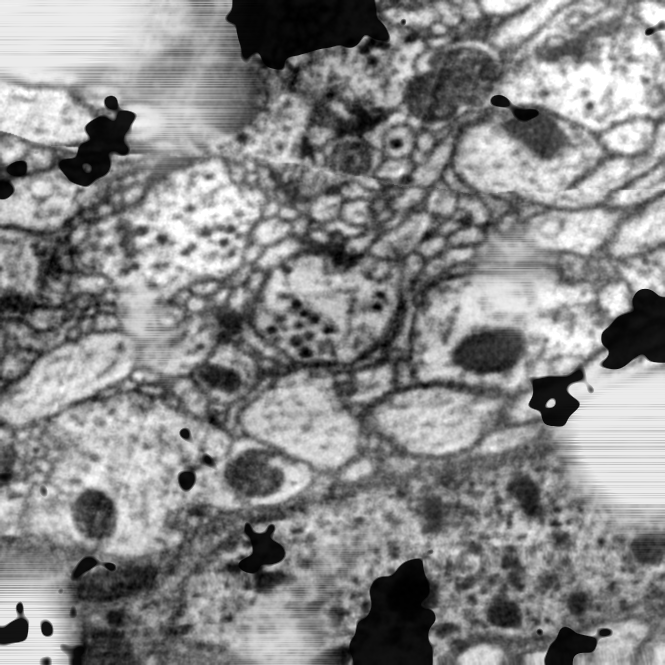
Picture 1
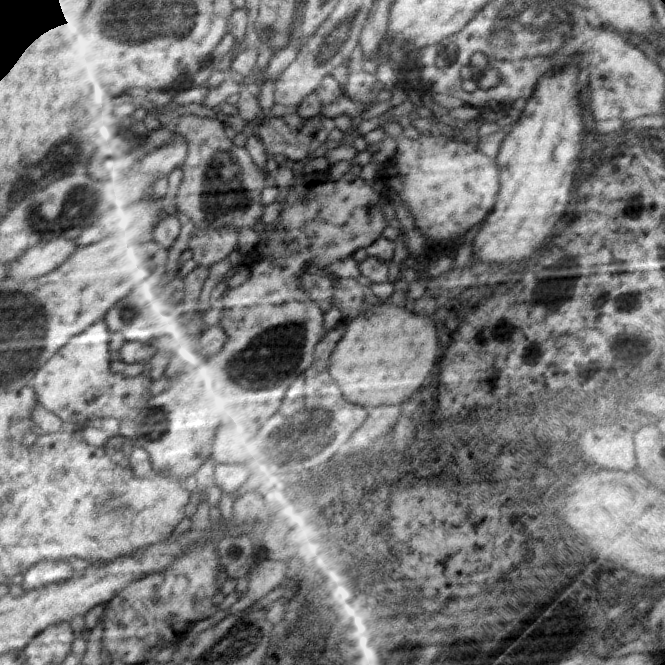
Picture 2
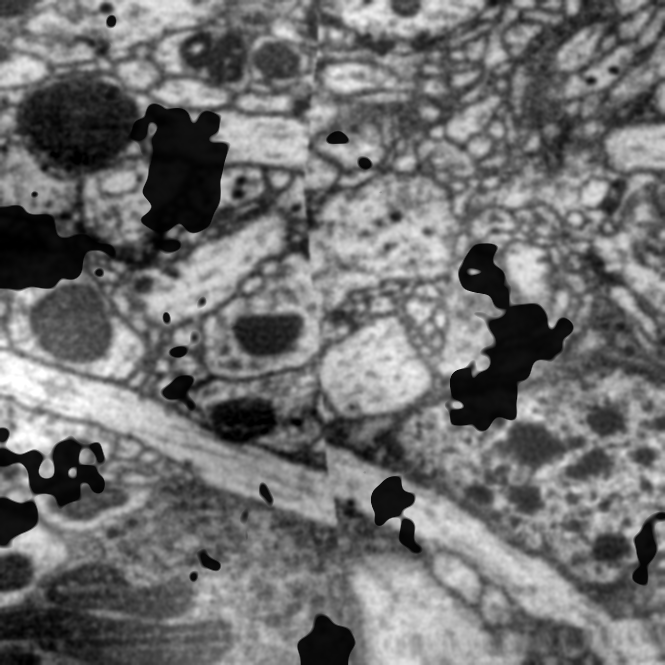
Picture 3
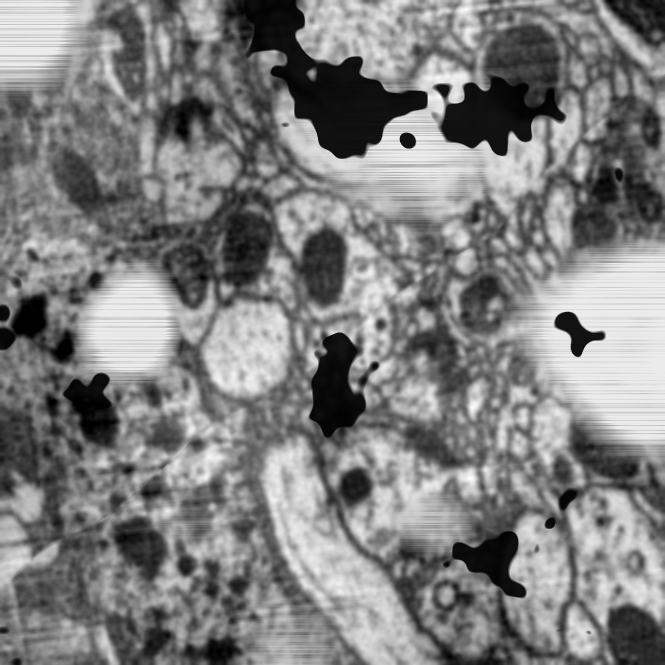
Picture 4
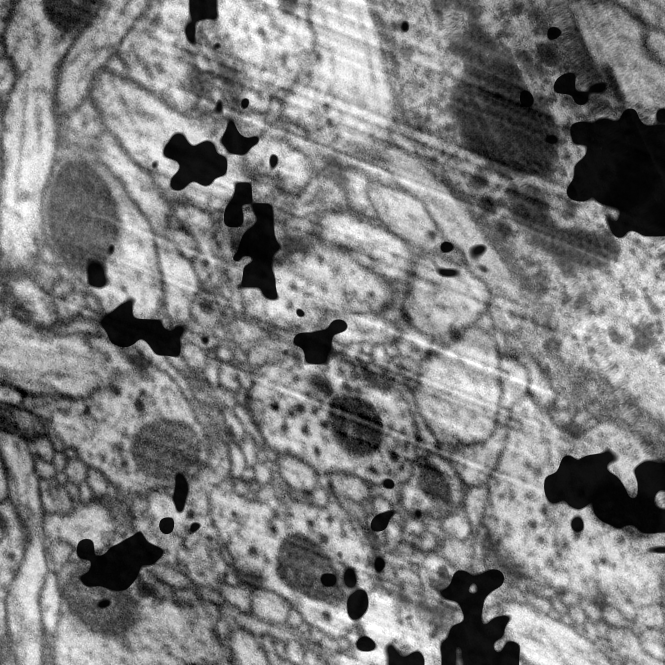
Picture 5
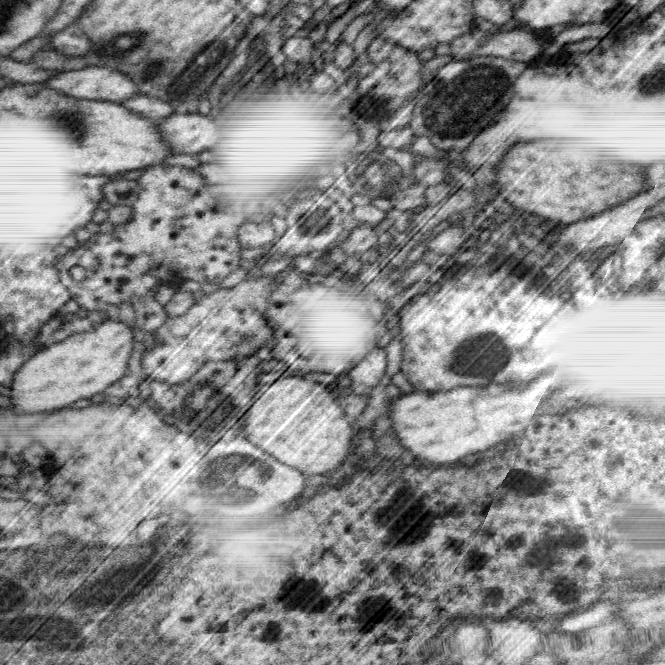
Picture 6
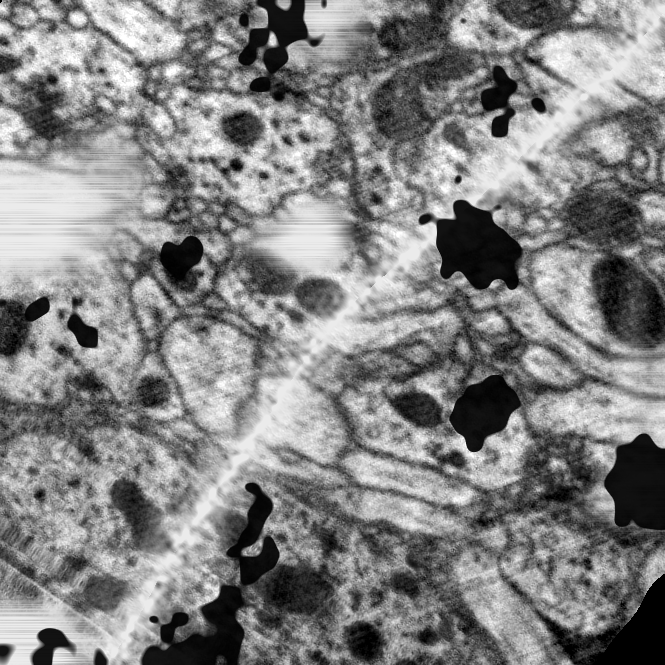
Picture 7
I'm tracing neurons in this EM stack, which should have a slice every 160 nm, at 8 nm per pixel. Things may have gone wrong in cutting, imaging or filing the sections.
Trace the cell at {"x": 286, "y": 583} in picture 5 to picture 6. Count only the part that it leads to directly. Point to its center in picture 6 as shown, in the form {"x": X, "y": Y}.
{"x": 180, "y": 230}

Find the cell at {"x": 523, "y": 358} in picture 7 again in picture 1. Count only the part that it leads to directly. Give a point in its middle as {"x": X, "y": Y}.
{"x": 556, "y": 231}

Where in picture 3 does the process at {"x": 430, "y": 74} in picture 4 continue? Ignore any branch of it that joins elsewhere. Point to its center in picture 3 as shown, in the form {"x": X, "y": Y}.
{"x": 120, "y": 206}

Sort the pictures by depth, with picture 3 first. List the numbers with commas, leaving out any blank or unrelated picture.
3, 2, 4, 6, 1, 7, 5

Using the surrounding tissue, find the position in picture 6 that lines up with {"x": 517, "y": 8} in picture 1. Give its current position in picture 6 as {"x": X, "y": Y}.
{"x": 530, "y": 25}

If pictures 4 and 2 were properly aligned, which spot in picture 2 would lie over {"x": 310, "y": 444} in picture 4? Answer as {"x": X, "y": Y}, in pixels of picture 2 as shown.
{"x": 448, "y": 277}

